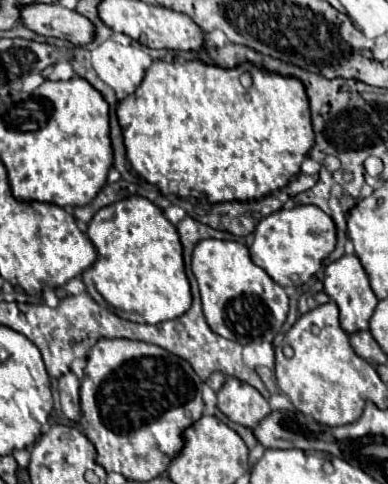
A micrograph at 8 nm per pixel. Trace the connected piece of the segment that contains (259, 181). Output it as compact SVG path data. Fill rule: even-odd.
M155 61L139 89L117 105L117 119L123 131L127 161L139 177L155 185L163 195L205 197L209 203L233 199L243 203L283 189L299 173L315 141L301 81L263 73L249 63L237 69L219 69L205 67L201 61L187 61L183 65ZM246 71L251 73L254 87L248 90L239 83L239 75Z

